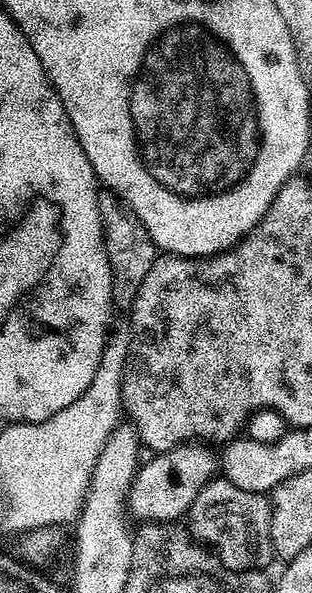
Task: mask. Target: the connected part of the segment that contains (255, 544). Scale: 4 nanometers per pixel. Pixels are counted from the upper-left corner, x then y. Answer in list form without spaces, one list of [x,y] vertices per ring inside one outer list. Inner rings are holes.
[[[213,479],[198,491],[198,499],[194,499],[186,514],[186,525],[200,544],[207,545],[220,558],[221,565],[241,573],[250,568],[267,570],[267,565],[274,561],[271,518],[272,503],[265,494],[242,491],[234,483]]]

